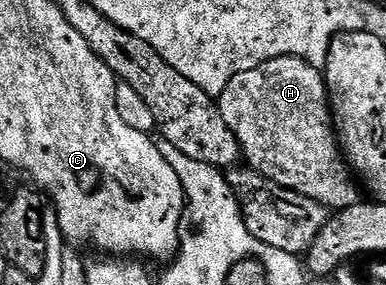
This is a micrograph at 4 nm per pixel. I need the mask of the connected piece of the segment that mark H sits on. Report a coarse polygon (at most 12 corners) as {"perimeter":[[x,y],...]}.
{"perimeter":[[281,56],[217,101],[250,169],[331,212],[360,187],[320,67]]}

